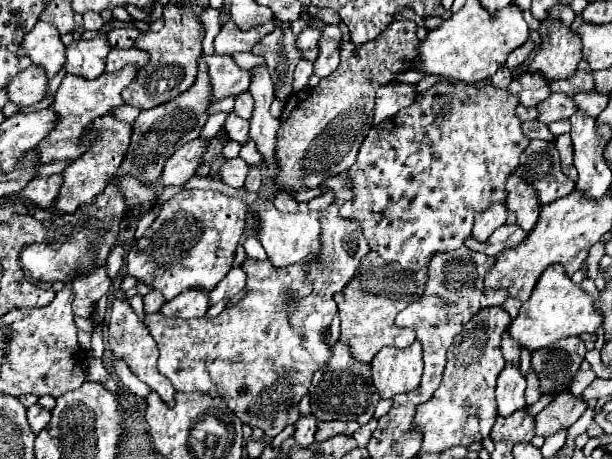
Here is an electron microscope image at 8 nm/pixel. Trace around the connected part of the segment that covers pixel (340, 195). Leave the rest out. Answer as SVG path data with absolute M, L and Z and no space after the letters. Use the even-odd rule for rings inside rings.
M342 173L342 175L336 175L336 177L330 177L326 179L322 185L322 189L328 189L332 191L334 195L334 201L328 209L324 209L320 213L320 223L322 223L322 233L320 233L320 261L324 261L324 265L316 265L316 263L304 263L304 265L290 265L290 267L284 267L284 269L274 269L272 265L268 265L268 261L244 261L244 271L248 273L248 281L246 281L246 287L248 287L248 293L244 299L240 299L236 305L224 309L218 317L200 317L200 319L192 319L192 321L176 321L176 319L168 319L168 317L160 317L160 313L152 313L152 315L144 315L144 325L150 329L154 341L158 343L158 349L160 349L160 359L158 359L158 369L164 377L168 377L174 385L176 391L182 391L182 393L210 393L212 397L222 397L228 407L244 421L248 423L250 427L260 427L264 431L264 435L268 439L274 439L284 427L286 427L286 413L288 413L288 407L296 405L306 393L308 393L308 387L310 387L310 379L314 375L314 371L322 369L328 359L330 359L330 347L326 345L326 337L322 335L322 331L332 323L332 317L336 313L336 301L334 301L334 295L352 279L352 275L356 273L356 267L360 263L360 259L370 251L368 249L368 241L364 239L362 235L362 229L360 225L340 217L338 209L340 205L344 205L344 201L352 201L352 179L348 179L348 173Z

